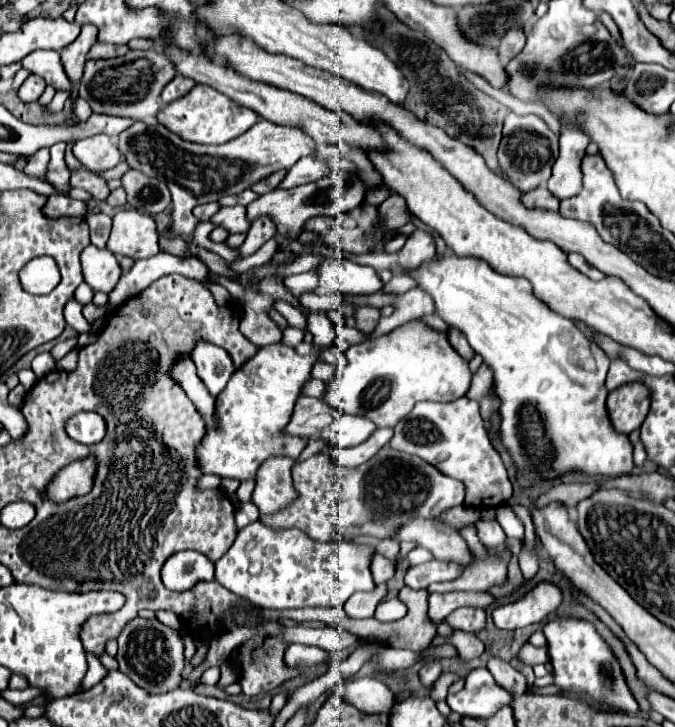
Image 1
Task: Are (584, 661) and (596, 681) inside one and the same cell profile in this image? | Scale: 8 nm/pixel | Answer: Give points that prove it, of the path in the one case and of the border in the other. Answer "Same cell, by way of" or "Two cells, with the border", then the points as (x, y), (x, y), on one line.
Same cell, by way of (590, 671)

